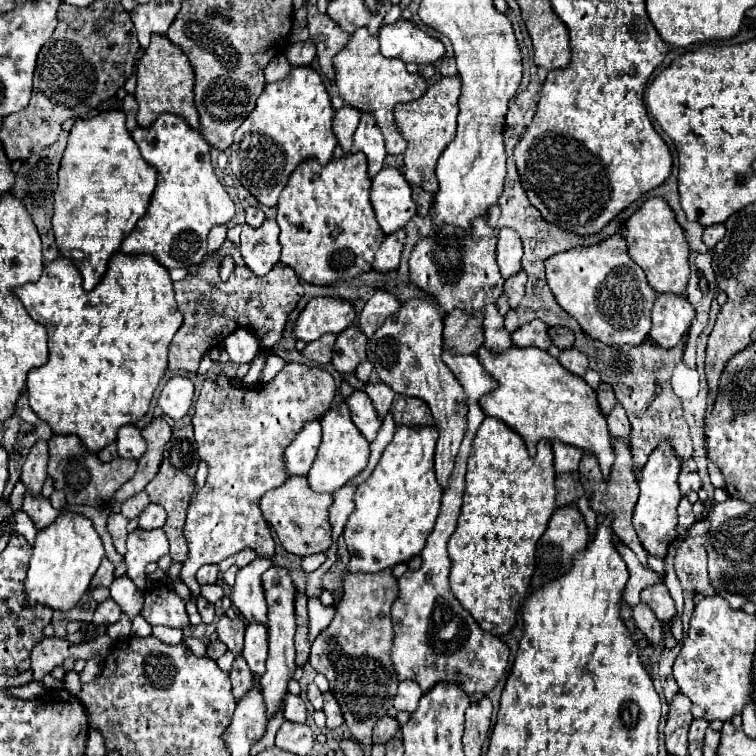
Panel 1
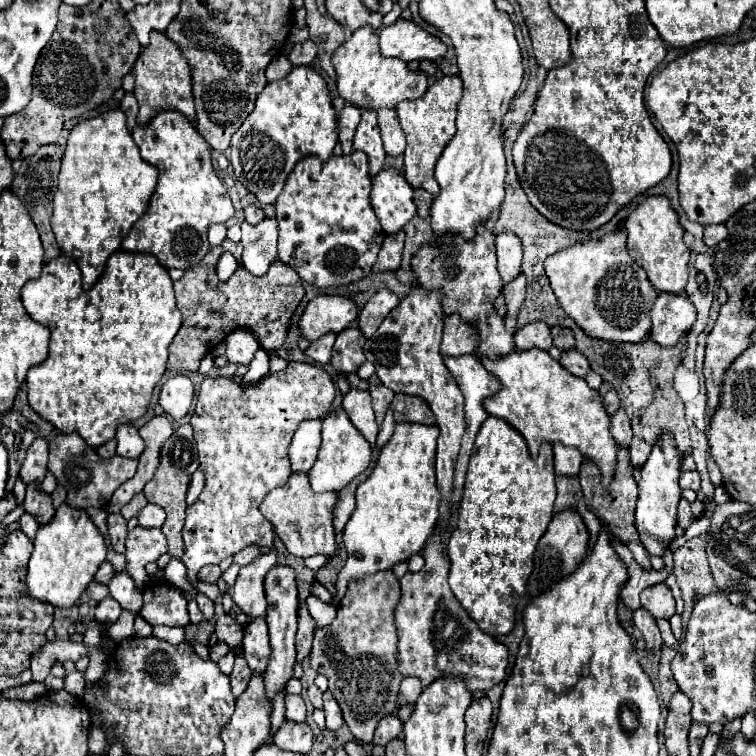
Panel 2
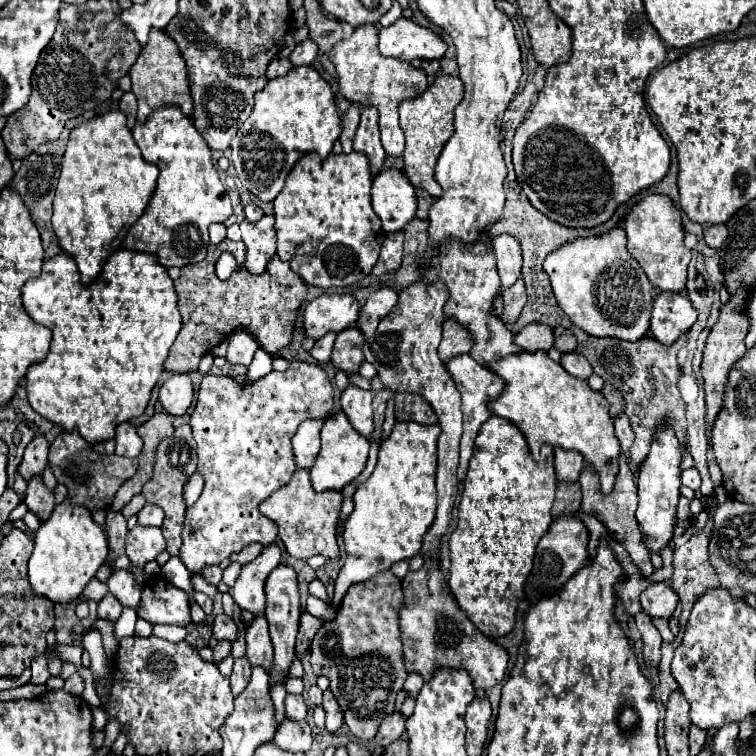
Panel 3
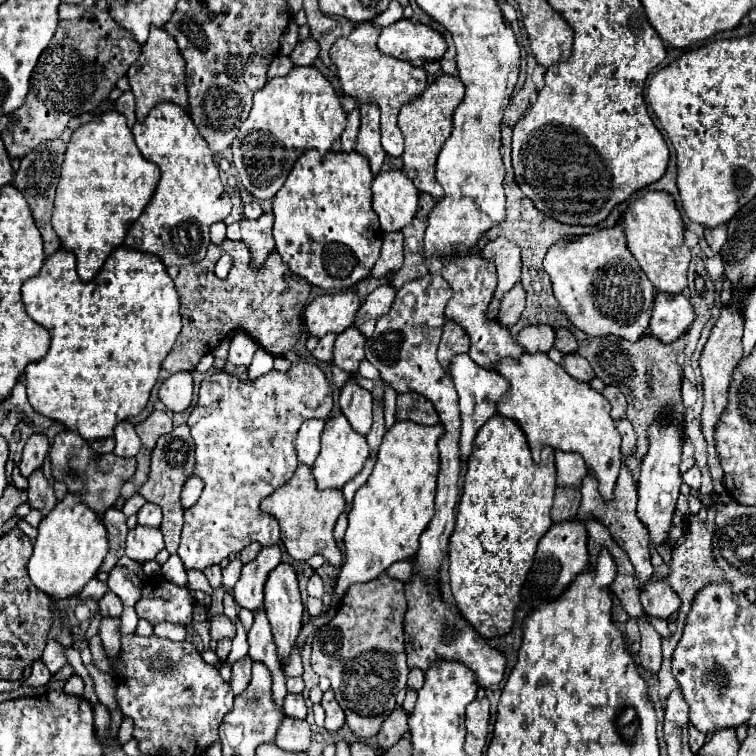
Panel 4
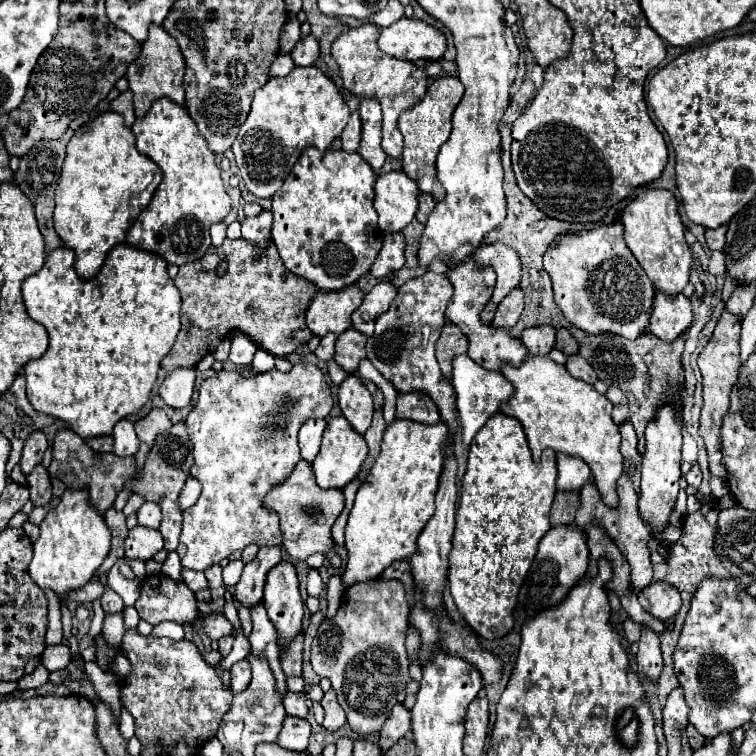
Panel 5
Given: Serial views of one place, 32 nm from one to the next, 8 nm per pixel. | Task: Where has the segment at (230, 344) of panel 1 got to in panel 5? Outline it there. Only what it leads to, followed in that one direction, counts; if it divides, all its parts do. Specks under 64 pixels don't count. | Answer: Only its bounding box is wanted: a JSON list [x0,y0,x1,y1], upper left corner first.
[230,334,258,366]

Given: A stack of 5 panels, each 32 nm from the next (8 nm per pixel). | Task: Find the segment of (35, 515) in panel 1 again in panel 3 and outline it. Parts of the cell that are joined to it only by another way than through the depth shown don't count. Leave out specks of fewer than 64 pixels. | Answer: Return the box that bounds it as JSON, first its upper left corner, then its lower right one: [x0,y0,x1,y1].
[24,476,56,520]

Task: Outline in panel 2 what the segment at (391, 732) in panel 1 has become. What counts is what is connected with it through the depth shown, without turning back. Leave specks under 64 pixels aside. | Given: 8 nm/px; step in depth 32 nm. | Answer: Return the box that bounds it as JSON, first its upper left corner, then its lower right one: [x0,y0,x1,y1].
[374,714,404,746]

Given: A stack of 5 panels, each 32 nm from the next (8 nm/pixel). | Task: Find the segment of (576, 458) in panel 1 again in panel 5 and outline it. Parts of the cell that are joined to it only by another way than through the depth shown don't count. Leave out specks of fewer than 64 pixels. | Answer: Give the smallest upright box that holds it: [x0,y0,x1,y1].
[558,454,592,492]

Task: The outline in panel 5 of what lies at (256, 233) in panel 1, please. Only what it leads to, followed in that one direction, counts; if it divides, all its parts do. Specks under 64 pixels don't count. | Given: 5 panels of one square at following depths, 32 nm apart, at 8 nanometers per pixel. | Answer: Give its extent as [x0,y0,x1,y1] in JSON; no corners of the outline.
[242,210,272,248]

